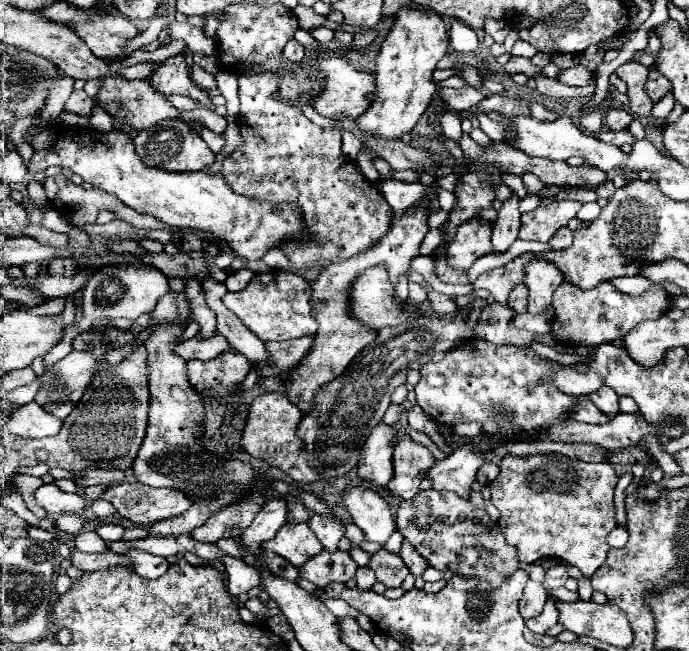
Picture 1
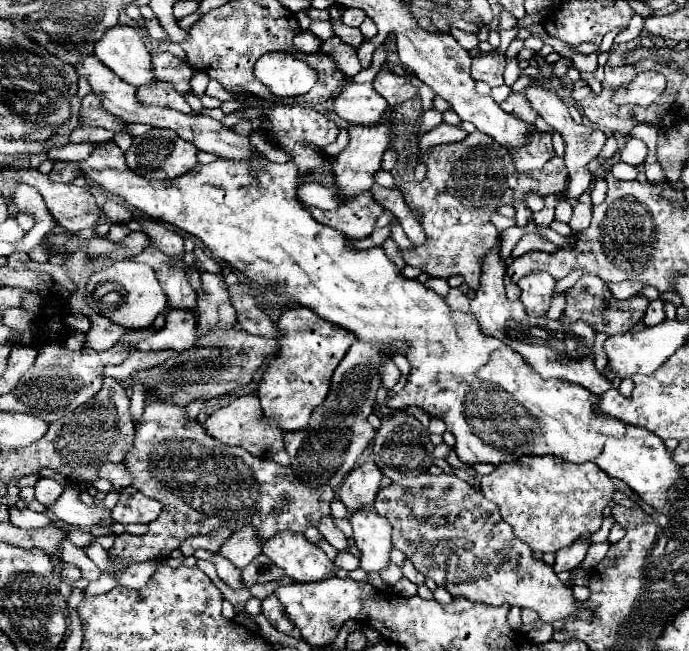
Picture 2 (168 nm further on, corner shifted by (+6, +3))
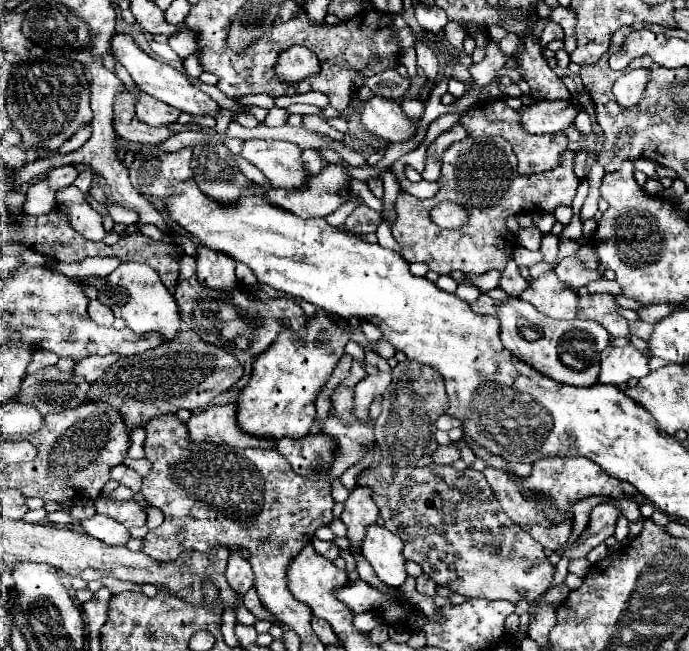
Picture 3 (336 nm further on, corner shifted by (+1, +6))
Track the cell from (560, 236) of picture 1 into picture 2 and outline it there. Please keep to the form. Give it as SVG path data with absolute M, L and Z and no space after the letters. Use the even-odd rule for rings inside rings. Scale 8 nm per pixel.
M525 233L521 239L519 239L519 243L515 245L515 249L513 249L513 259L515 257L521 257L523 253L527 253L527 251L535 251L535 249L539 249L539 251L547 251L547 253L555 253L557 251L557 247L551 243L551 241L547 241L545 237L541 237L539 233Z

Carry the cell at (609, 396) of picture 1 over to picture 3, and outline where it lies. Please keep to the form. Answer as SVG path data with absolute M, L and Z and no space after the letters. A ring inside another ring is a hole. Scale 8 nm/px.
M506 296L498 306L498 320L502 344L540 374L572 386L592 386L598 382L600 352L608 346L610 340L608 332L598 322L580 318L552 320L536 312L532 304L512 296Z

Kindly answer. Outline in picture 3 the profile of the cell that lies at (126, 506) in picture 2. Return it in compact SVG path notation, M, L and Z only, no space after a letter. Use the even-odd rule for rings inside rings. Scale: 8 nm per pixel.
M98 498L98 500L96 500L96 510L98 510L98 512L112 516L112 518L118 520L120 524L124 524L126 528L144 526L146 516L148 516L148 508L150 508L148 502L142 502L142 504L140 504L140 502L136 502L134 498L132 498L132 500L124 500L124 502L104 500L104 498Z

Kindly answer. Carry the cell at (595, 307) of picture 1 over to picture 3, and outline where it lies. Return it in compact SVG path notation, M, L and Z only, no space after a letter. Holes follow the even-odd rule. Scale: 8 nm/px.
M580 294L578 296L578 318L602 322L610 336L628 336L628 320L620 316L616 298L612 294Z

